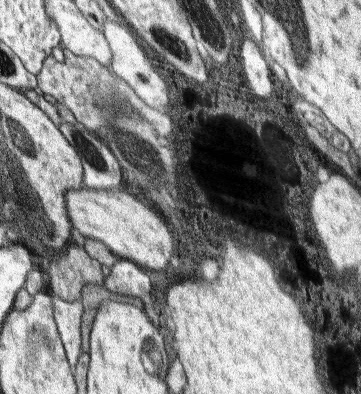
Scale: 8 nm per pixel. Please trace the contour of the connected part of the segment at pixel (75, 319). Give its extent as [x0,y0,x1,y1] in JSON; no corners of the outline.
[51,296,83,367]

